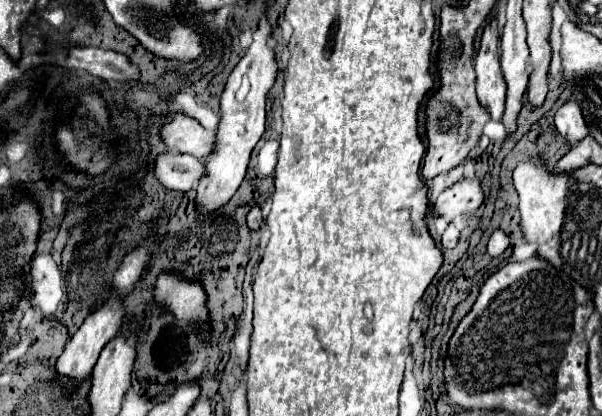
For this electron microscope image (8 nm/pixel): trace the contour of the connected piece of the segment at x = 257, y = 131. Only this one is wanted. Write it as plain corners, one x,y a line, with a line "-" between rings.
263,18
259,24
259,30
253,34
253,42
247,54
241,58
241,62
235,66
235,70
231,72
227,80
225,92
221,96
221,120
217,128
217,138
215,138
211,154
205,156
205,162
203,162
205,174
197,186
197,210
201,216
229,202
229,198
235,194
235,190
245,178
249,154
253,146
259,142
259,138
265,132
265,100
277,74
275,54
267,46
269,36
271,36
271,26

